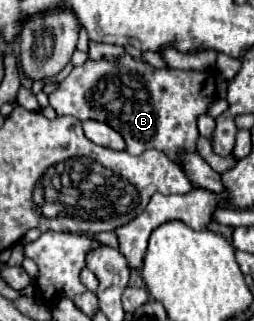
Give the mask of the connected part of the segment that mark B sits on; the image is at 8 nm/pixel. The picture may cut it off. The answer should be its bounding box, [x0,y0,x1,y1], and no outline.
[48,54,216,168]

